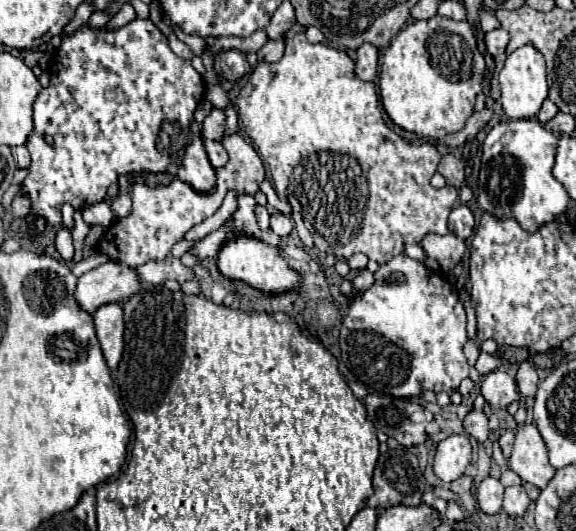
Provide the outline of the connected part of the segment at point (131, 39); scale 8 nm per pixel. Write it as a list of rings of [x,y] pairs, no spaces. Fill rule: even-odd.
[[[135,18],[133,24],[127,24],[119,30],[113,32],[105,32],[105,30],[91,30],[87,24],[83,28],[79,28],[73,36],[65,36],[57,54],[55,54],[55,62],[53,62],[53,76],[51,76],[51,84],[47,88],[43,88],[35,100],[35,132],[29,136],[27,148],[31,154],[31,166],[29,166],[29,174],[23,180],[21,186],[21,196],[25,196],[31,202],[31,214],[41,216],[47,220],[47,224],[51,226],[59,226],[61,224],[61,206],[63,204],[71,204],[75,210],[83,210],[87,206],[93,206],[97,202],[101,202],[107,194],[107,188],[117,182],[117,176],[121,174],[131,174],[131,172],[169,172],[171,176],[183,180],[185,184],[189,184],[195,192],[201,194],[209,194],[215,186],[215,168],[211,166],[205,146],[203,146],[203,136],[201,136],[201,126],[195,122],[193,112],[197,108],[197,104],[203,100],[205,96],[205,82],[201,80],[201,74],[191,66],[189,60],[179,58],[167,42],[167,36],[161,36],[159,28],[151,22],[151,20],[141,20]],[[43,136],[51,136],[55,140],[55,146],[49,146]]]

